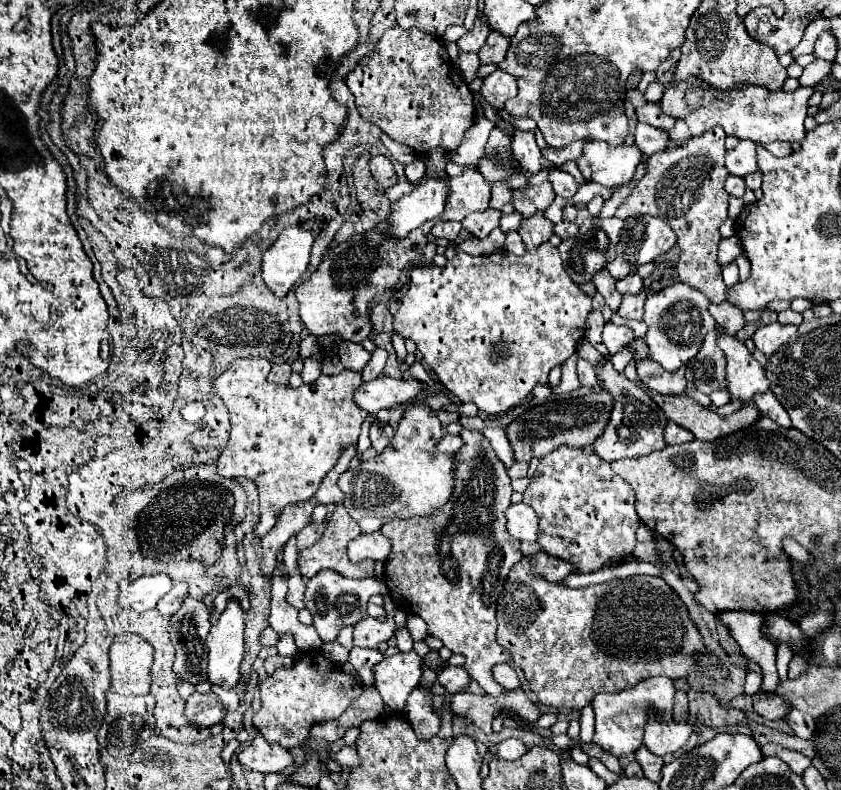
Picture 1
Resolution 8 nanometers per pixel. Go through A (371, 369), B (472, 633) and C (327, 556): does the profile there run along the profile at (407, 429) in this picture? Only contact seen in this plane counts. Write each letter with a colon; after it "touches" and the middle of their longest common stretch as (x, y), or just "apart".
A: apart
B: touches (436, 510)
C: touches (351, 517)

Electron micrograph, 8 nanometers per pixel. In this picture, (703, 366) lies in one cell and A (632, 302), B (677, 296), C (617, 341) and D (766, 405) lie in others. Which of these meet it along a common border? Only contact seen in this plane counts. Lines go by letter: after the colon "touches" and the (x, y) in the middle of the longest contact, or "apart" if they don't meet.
A: apart
B: touches (701, 345)
C: apart
D: apart

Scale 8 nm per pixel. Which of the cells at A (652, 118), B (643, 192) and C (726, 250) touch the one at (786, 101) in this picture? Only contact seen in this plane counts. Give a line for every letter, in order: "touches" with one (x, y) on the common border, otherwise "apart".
A: touches (665, 113)
B: touches (709, 129)
C: apart

